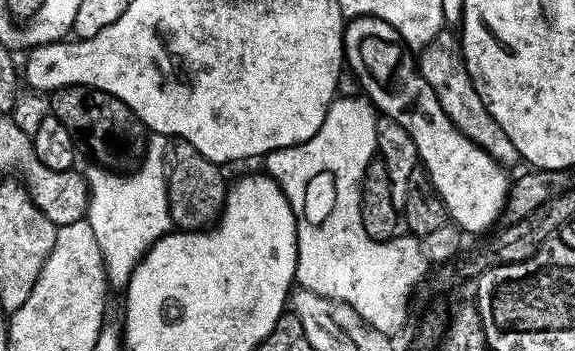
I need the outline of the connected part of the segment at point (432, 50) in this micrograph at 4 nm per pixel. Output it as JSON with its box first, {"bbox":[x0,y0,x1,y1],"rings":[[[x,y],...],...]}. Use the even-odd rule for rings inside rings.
{"bbox":[417,31,520,166],"rings":[[[450,31],[438,32],[432,40],[422,45],[420,52],[423,53],[418,53],[417,56],[420,74],[425,78],[425,82],[429,82],[433,94],[437,94],[437,102],[441,102],[441,110],[449,114],[449,122],[453,122],[453,126],[457,126],[457,130],[461,130],[461,134],[465,134],[469,142],[481,146],[501,165],[512,166],[511,164],[520,163],[518,150],[513,146],[513,142],[509,142],[505,130],[497,126],[497,122],[489,114],[485,102],[481,102],[473,86],[471,75],[465,66],[460,37],[456,33],[454,36]]]}

